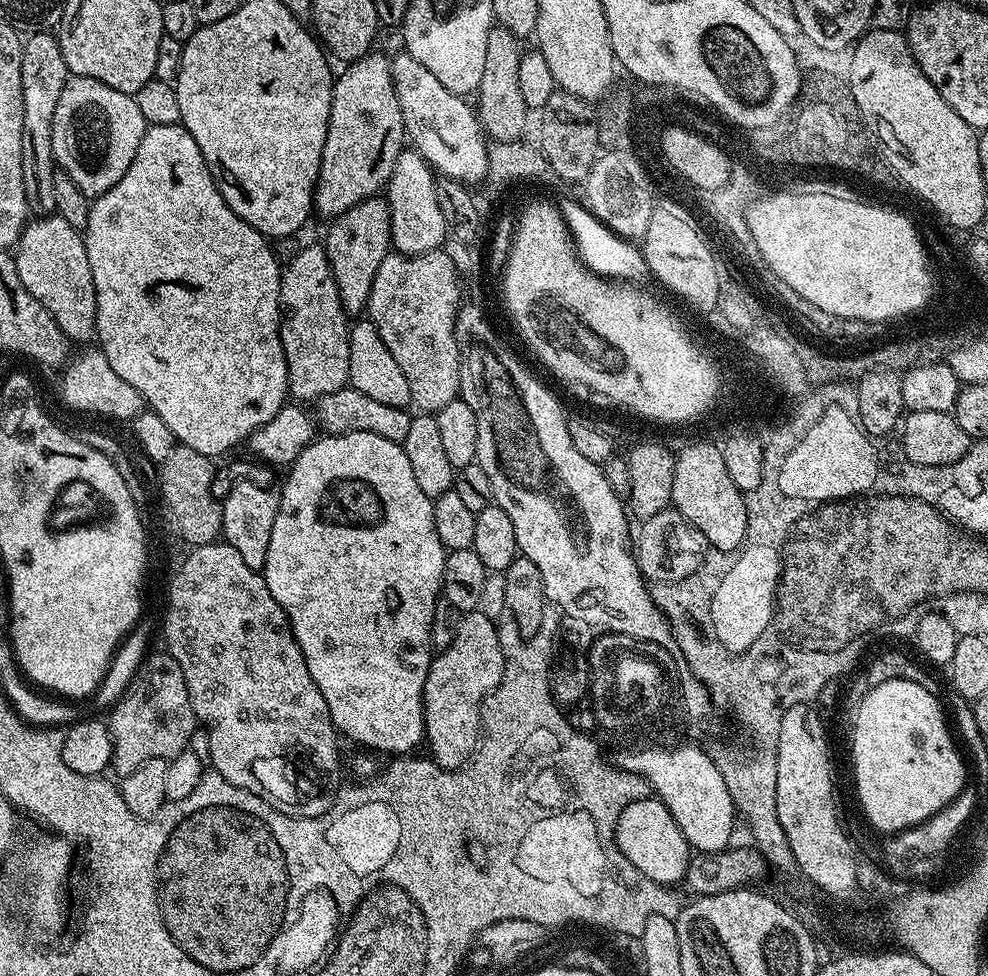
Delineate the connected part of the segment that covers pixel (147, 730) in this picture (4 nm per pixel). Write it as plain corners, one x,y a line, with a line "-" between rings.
161,654
161,656
149,655
134,674
132,681
125,690
123,696
111,709
112,717
107,717
108,733
112,736
112,762
111,771
117,772
117,777
123,778
142,762
150,762
150,758
162,758
173,760
178,754
182,754
189,747
192,735
198,732
198,721
194,710
190,706
190,694
186,690
186,678
178,666
178,662
172,656

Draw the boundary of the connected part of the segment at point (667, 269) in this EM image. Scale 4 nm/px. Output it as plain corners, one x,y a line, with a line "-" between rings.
661,199
654,206
654,214
650,214
650,227
644,235
642,251
653,281
657,280
662,287
669,288
676,296
681,296
690,307
711,313
711,308
716,303
716,307
721,303
722,280
713,271
708,248
704,248
706,240
700,239
696,234
697,226
693,225
695,218
696,216
691,211
687,212
678,201

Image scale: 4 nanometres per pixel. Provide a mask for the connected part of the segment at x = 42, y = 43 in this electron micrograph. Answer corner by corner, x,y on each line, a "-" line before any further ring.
36,30
22,44
22,190
26,190
29,213
52,214
54,206
54,174
58,170
52,156
52,127
54,110
58,110
58,98
62,98
62,86
70,79
66,58
62,58
60,41
51,31

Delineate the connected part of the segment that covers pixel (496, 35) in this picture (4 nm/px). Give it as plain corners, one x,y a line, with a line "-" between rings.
493,26
490,38
486,38
486,67
482,69
482,82
478,89
478,115
481,129
496,142
521,139
530,116
526,102
522,102
522,89
518,83
518,62
522,55
520,44
521,37
499,26

